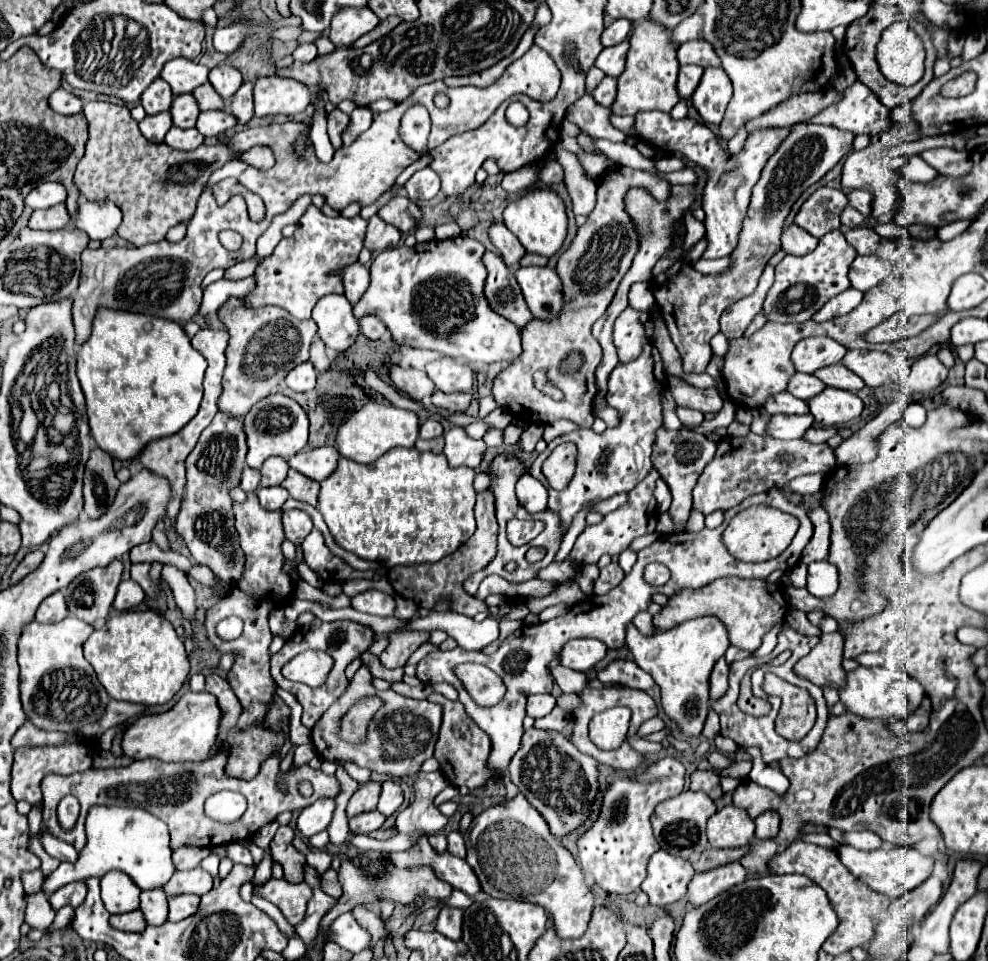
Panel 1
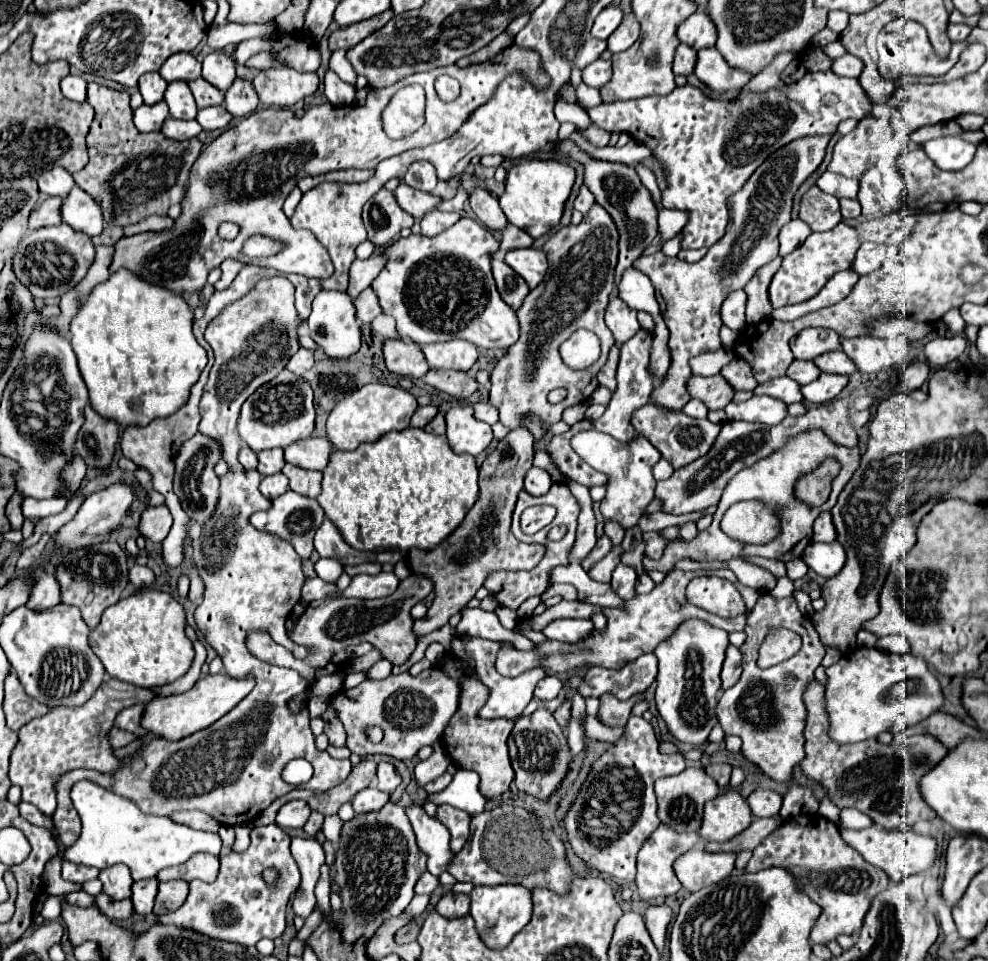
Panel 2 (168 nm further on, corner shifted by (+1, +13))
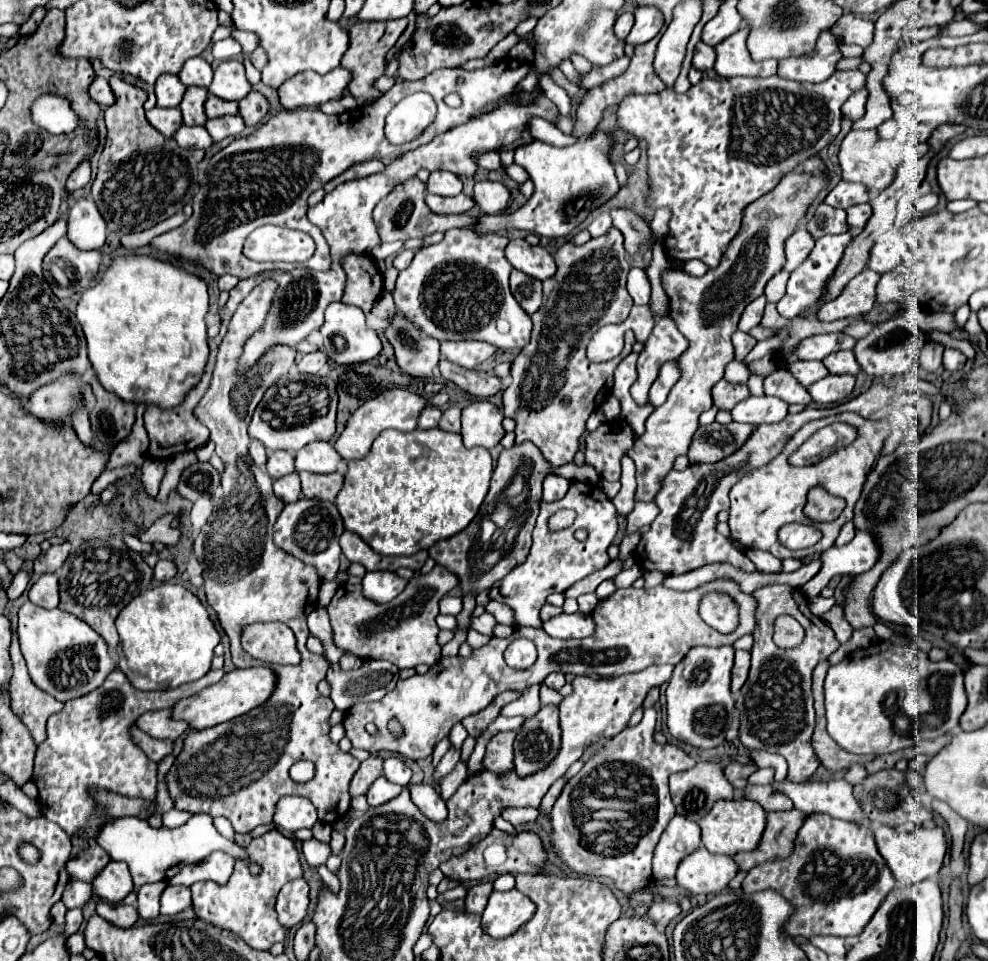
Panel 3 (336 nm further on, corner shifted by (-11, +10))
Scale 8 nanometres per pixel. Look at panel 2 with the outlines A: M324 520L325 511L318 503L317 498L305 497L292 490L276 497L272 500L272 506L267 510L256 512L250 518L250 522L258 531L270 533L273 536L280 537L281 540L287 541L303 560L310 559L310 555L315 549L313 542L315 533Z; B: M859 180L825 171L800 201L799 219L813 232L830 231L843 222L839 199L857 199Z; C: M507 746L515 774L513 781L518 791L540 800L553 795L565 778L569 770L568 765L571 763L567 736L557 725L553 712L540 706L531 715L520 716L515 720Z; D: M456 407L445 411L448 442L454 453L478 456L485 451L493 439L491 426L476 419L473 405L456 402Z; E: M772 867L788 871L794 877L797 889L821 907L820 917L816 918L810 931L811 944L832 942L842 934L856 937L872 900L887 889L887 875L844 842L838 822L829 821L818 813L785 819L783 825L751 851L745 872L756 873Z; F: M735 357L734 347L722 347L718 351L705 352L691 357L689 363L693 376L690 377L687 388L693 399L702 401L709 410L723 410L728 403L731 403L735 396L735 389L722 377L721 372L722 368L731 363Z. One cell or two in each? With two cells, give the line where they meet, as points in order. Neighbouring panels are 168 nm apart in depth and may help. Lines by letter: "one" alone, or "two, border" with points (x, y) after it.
A: one
B: two, border (815, 184), (824, 192), (832, 194), (838, 199)
C: one
D: one
E: one
F: two, border (720, 374), (706, 375), (693, 375)

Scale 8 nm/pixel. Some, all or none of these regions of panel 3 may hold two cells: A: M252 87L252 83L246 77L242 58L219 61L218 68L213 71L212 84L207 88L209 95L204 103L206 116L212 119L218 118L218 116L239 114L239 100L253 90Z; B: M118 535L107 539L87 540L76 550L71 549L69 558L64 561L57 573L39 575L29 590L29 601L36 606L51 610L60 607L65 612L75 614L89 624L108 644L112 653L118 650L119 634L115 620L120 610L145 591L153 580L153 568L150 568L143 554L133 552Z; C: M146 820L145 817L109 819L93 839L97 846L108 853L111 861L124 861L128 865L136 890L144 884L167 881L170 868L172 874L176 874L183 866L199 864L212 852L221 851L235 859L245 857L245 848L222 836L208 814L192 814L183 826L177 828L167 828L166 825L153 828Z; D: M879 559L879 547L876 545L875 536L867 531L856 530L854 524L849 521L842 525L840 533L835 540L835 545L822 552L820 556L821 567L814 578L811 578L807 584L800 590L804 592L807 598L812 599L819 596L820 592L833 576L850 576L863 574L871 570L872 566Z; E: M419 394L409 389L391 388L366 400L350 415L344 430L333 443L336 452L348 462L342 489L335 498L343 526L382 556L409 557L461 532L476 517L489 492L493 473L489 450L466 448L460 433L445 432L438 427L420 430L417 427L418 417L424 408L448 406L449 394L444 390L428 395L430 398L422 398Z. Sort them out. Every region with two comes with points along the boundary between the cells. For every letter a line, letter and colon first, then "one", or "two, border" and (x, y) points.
A: two, border (209, 93), (211, 92), (221, 99), (238, 101)
B: two, border (57, 573), (60, 597), (59, 606)
C: one
D: two, border (857, 531), (844, 545), (834, 545)
E: two, border (416, 427), (406, 432), (392, 428), (384, 429), (373, 440), (365, 455), (348, 462)

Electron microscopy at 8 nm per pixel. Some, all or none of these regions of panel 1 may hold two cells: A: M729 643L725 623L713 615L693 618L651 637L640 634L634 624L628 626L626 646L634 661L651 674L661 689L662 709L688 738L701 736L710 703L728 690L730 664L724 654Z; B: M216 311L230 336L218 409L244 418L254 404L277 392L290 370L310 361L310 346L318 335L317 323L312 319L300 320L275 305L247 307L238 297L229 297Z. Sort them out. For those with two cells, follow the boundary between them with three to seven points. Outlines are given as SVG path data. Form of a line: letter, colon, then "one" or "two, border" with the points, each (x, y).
A: two, border (723, 657), (712, 666), (708, 676), (708, 695), (711, 701)
B: one

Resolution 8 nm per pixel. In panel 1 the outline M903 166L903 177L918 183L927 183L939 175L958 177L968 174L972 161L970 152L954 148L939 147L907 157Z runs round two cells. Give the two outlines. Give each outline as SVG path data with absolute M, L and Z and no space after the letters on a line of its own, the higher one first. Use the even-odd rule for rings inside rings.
M947 147L932 148L921 152L920 156L943 176L958 177L968 174L972 167L967 149L960 151Z
M910 155L906 162L907 164L903 166L903 177L910 181L927 183L939 176L939 172L929 166L920 155Z

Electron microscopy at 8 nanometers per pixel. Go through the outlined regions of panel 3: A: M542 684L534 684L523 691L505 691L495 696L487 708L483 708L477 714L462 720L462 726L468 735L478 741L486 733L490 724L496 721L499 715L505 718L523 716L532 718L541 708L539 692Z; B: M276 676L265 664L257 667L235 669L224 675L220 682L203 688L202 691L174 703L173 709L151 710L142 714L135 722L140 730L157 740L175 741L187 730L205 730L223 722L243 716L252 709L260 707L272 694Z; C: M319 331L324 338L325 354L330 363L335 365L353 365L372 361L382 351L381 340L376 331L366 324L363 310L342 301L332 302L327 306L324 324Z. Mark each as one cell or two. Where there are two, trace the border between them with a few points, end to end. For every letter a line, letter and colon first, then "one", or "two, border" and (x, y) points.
A: two, border (521, 691), (515, 699), (507, 703), (498, 712), (499, 714)
B: two, border (172, 709), (170, 716), (173, 719), (184, 720), (189, 728)
C: one

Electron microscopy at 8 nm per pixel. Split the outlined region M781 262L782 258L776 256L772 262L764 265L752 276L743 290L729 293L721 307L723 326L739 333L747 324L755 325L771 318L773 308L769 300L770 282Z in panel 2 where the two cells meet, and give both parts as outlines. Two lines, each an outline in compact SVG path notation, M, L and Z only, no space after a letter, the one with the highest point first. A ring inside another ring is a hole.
M776 256L772 262L759 269L743 287L743 291L747 293L745 311L747 324L755 325L755 323L771 318L773 308L769 300L770 282L781 266L781 262L782 258Z
M737 290L729 293L721 307L721 319L723 326L729 327L734 332L741 332L745 326L747 307L747 293L743 290Z

